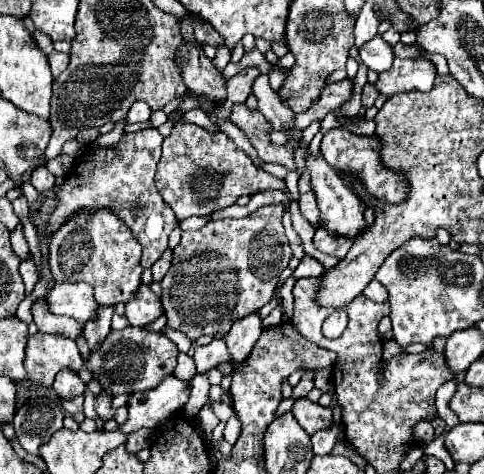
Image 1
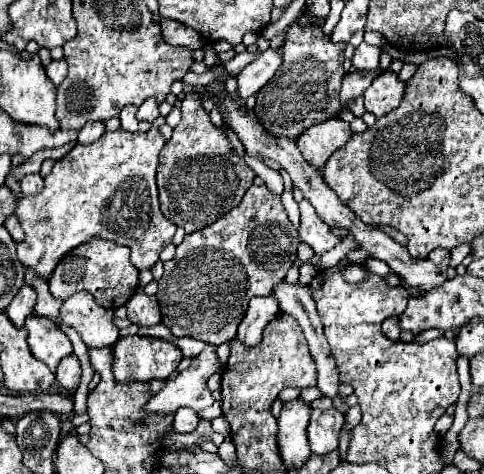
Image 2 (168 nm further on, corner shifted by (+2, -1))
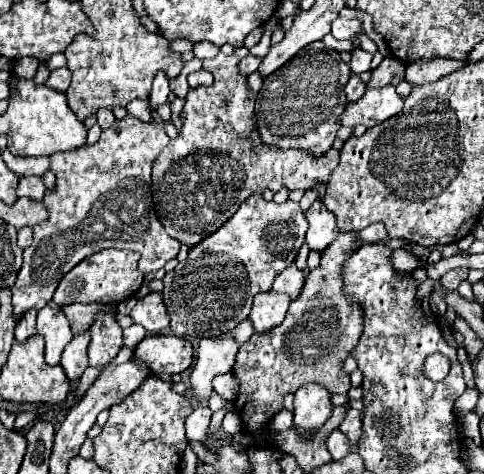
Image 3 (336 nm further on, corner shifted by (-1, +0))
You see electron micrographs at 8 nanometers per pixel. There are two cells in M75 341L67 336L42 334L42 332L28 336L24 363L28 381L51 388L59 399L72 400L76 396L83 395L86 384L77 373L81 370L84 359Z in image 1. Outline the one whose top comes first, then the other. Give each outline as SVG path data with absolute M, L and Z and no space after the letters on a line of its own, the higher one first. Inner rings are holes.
M42 332L28 336L24 363L28 381L51 388L55 375L63 368L73 369L78 373L84 359L75 341L67 336Z
M63 368L55 375L51 390L59 399L72 400L86 391L86 384L76 370Z

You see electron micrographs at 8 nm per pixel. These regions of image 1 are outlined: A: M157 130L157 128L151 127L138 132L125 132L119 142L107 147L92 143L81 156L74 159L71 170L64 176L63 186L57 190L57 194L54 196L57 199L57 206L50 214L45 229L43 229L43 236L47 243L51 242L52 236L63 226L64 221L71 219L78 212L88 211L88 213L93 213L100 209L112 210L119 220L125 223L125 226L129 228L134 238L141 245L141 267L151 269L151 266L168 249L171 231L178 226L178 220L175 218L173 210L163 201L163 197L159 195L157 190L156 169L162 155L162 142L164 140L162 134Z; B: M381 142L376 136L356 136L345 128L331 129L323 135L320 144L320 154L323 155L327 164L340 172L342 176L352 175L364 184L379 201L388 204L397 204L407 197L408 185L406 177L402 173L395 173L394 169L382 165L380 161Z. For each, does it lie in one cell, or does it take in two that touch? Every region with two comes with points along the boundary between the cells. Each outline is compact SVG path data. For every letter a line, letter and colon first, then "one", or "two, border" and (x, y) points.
A: one
B: one

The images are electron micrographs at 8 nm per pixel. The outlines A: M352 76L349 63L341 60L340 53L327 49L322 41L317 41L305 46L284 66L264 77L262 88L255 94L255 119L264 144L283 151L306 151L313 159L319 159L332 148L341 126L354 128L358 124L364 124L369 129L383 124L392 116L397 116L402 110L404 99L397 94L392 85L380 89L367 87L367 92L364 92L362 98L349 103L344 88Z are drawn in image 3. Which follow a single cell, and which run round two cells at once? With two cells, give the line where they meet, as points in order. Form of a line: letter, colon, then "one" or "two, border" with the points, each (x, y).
A: two, border (348, 102), (338, 117), (338, 122), (341, 125)

